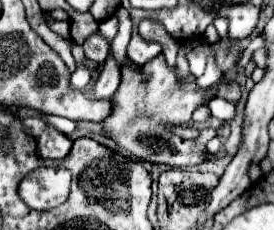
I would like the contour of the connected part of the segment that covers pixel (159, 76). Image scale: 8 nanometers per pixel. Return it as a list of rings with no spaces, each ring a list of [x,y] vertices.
[[[161,54],[141,68],[121,64],[121,82],[117,94],[111,98],[113,108],[101,126],[105,136],[115,142],[115,150],[123,152],[131,160],[147,160],[167,166],[201,164],[205,162],[207,152],[207,148],[203,148],[203,134],[197,138],[183,138],[175,132],[169,132],[167,126],[187,126],[191,122],[193,110],[207,106],[213,96],[237,104],[241,100],[241,86],[237,82],[221,82],[217,88],[213,88],[213,92],[207,92],[205,88],[197,86],[195,76],[181,80],[177,66],[169,66]]]

